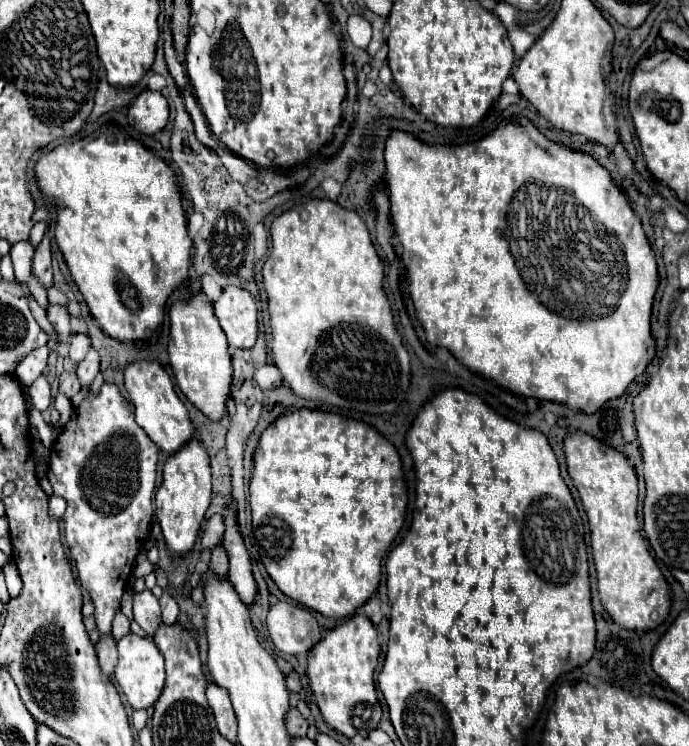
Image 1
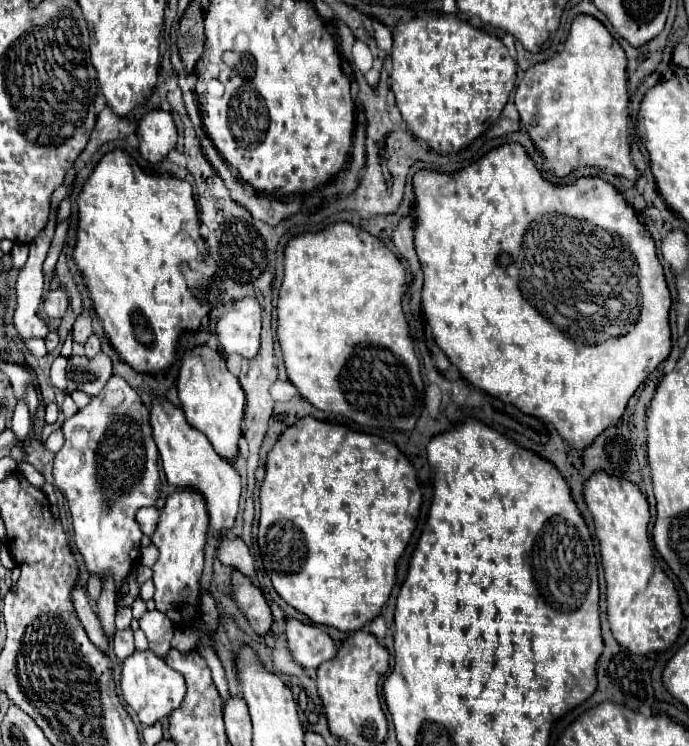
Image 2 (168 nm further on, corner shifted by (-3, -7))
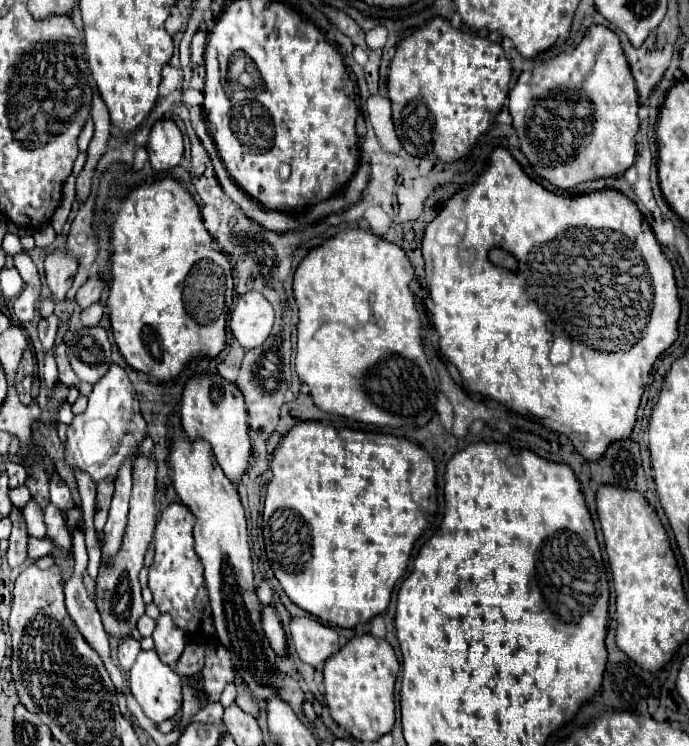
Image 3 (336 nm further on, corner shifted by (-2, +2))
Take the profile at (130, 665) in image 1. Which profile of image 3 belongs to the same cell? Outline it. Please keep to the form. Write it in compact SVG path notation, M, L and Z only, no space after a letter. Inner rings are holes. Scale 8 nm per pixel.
M155 649L139 651L137 661L133 663L133 667L129 671L129 689L131 689L133 697L137 699L137 703L141 705L143 713L151 721L155 721L155 723L167 721L181 709L181 687L183 687L181 677L159 659Z

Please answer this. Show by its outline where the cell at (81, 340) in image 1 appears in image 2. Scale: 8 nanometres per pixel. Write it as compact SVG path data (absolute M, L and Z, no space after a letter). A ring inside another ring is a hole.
M84 310L84 312L76 318L76 322L74 322L74 340L80 342L80 344L84 344L90 334L92 334L90 314L88 314L88 310Z

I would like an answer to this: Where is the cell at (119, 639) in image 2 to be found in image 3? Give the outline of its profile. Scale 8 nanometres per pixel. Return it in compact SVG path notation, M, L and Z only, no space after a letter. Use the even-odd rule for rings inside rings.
M123 637L119 641L119 647L117 647L117 657L119 657L119 663L121 663L121 669L127 673L137 657L137 653L141 651L141 645L139 641L135 641L133 637Z

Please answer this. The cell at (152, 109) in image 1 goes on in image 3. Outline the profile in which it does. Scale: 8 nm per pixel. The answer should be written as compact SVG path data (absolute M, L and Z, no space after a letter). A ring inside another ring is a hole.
M159 119L149 133L147 153L155 171L167 171L179 165L183 157L183 135L175 121Z

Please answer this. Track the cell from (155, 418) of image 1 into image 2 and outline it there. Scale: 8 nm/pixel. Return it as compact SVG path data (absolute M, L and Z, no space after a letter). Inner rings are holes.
M166 398L154 400L150 424L154 430L154 440L160 450L162 468L166 472L168 484L172 484L176 488L198 490L206 502L210 532L226 536L236 524L238 502L240 502L240 476L236 474L234 466L228 464L226 460L222 460L210 446L208 438L202 432L190 428L184 418L184 412L176 406L168 404Z

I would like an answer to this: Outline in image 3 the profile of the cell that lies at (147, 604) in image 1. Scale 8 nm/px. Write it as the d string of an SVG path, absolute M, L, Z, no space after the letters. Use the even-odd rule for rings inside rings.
M161 613L155 621L153 639L155 639L155 651L159 653L161 661L171 665L181 657L187 635L173 623L173 619L167 613Z

